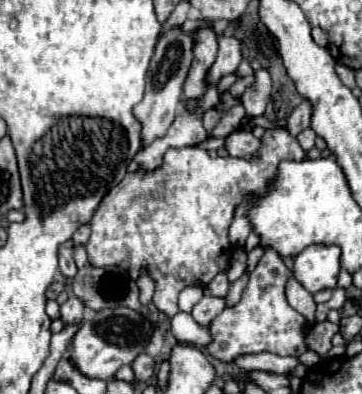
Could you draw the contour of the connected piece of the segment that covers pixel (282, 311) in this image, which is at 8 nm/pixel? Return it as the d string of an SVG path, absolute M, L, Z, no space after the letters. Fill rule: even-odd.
M266 250L258 266L250 274L242 300L234 308L226 308L220 316L216 316L210 326L212 344L208 346L208 350L214 358L232 362L240 354L258 354L258 352L272 352L278 356L298 358L300 354L306 352L304 344L306 320L286 302L284 294L288 278L292 278L292 270L286 268L282 258L274 250Z

